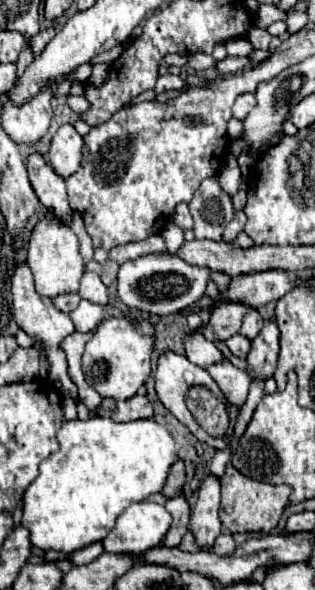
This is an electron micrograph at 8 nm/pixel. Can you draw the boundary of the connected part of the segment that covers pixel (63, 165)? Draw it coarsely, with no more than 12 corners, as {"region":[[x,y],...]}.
{"region":[[70,124],[54,134],[48,160],[68,180],[80,168],[82,136]]}

